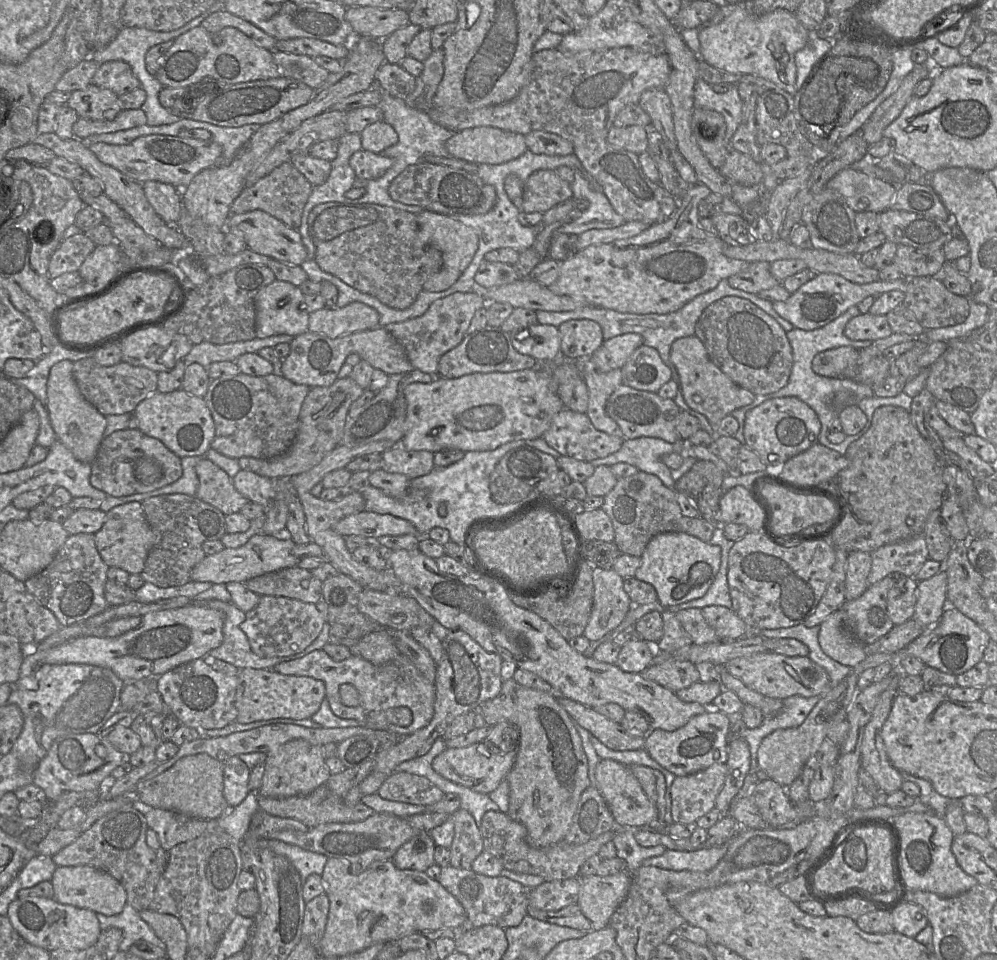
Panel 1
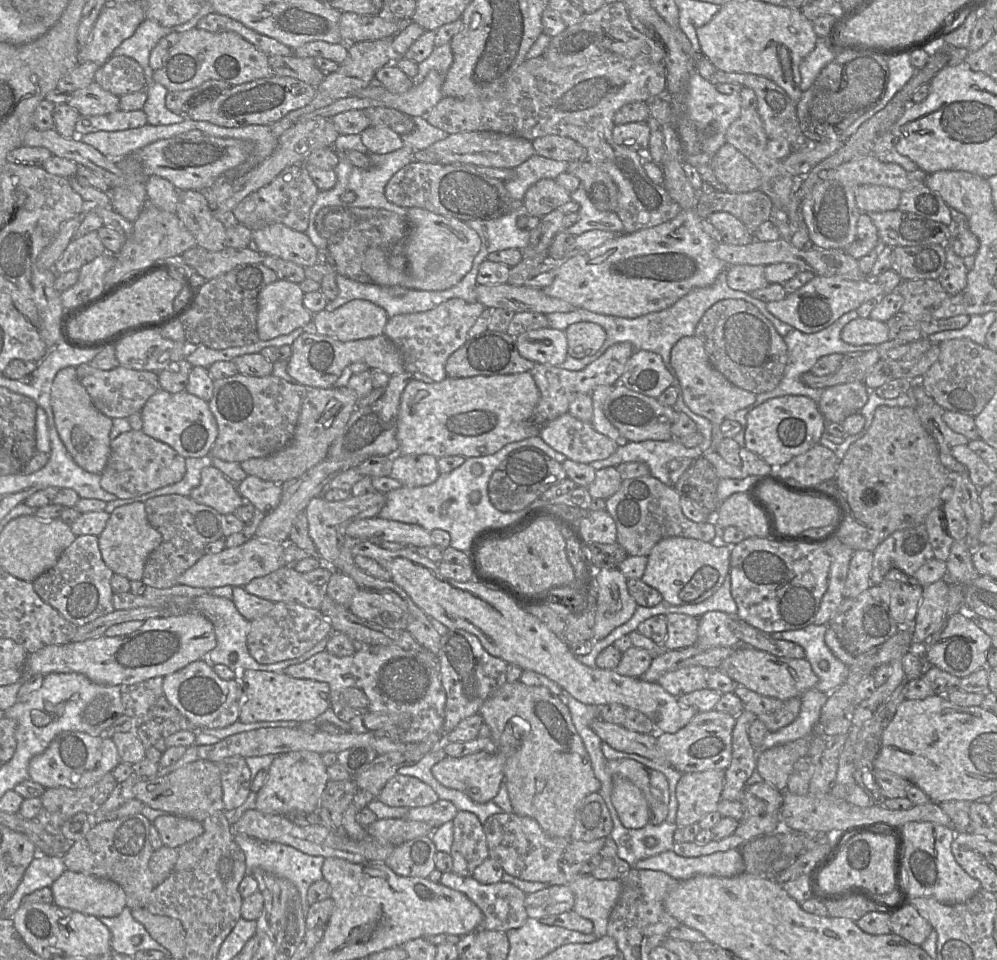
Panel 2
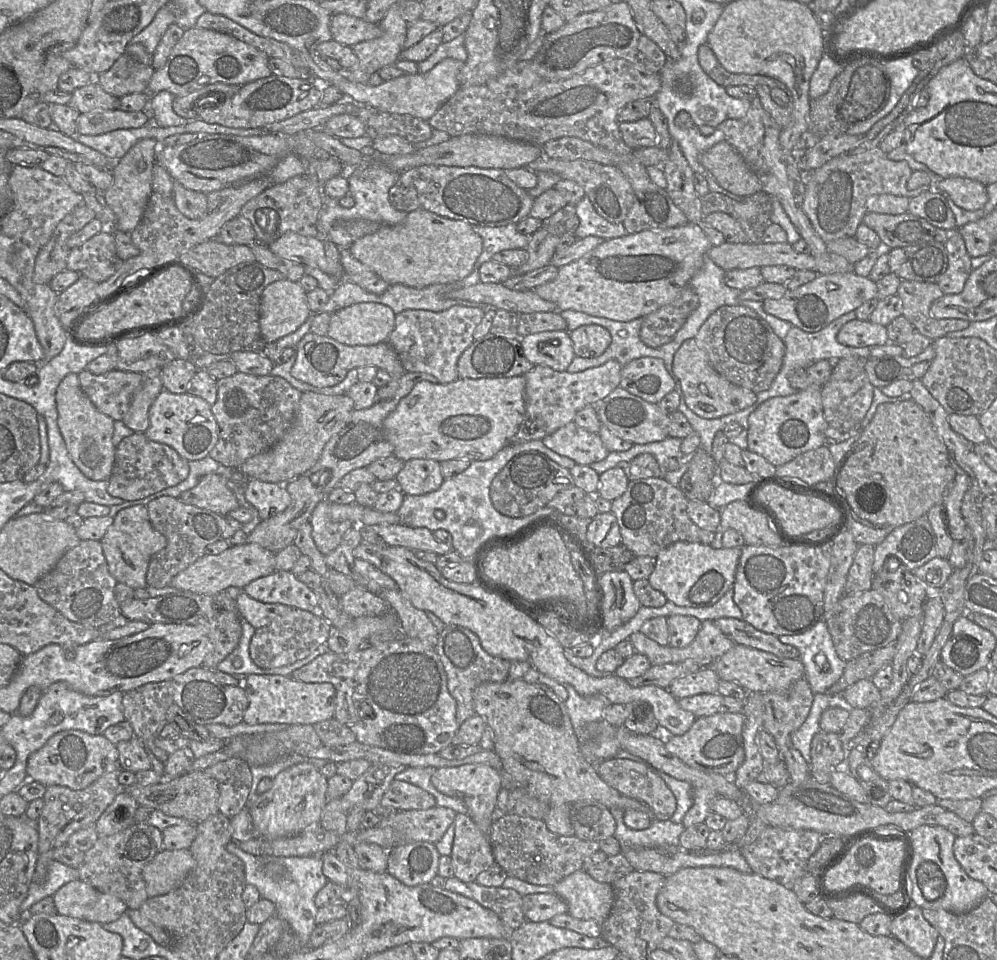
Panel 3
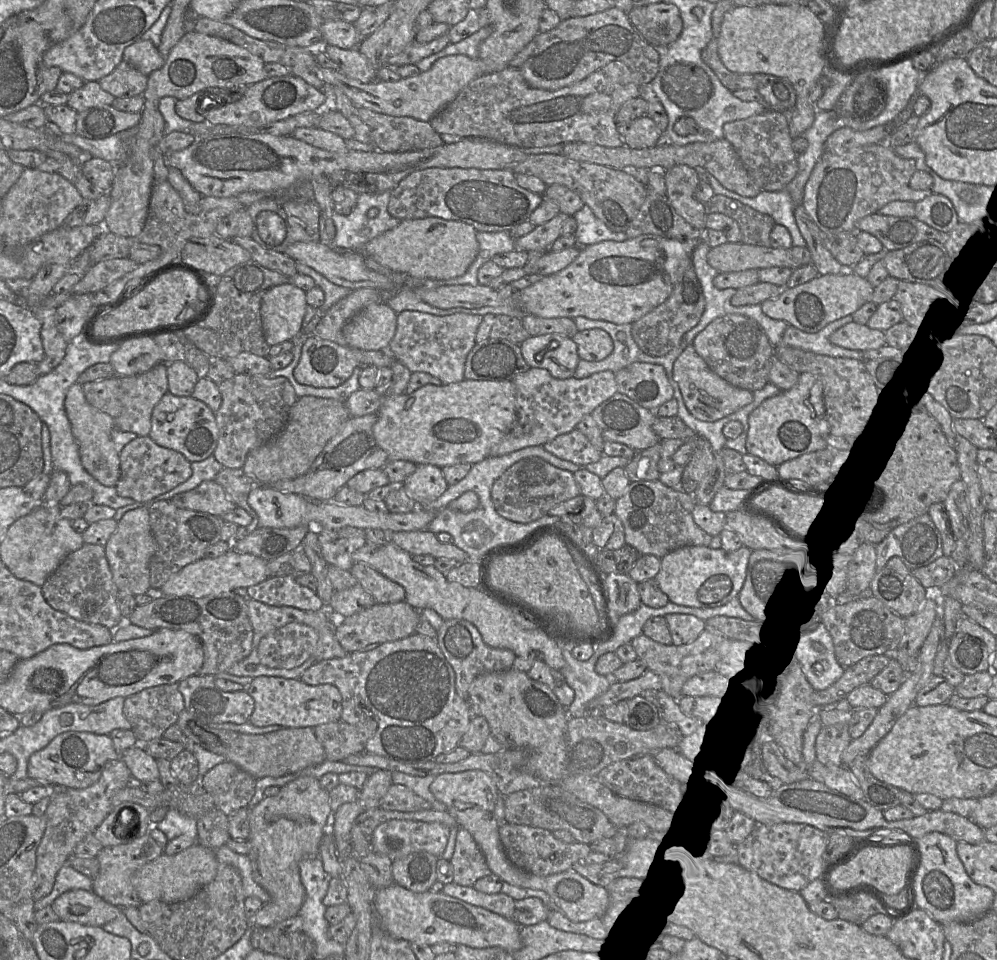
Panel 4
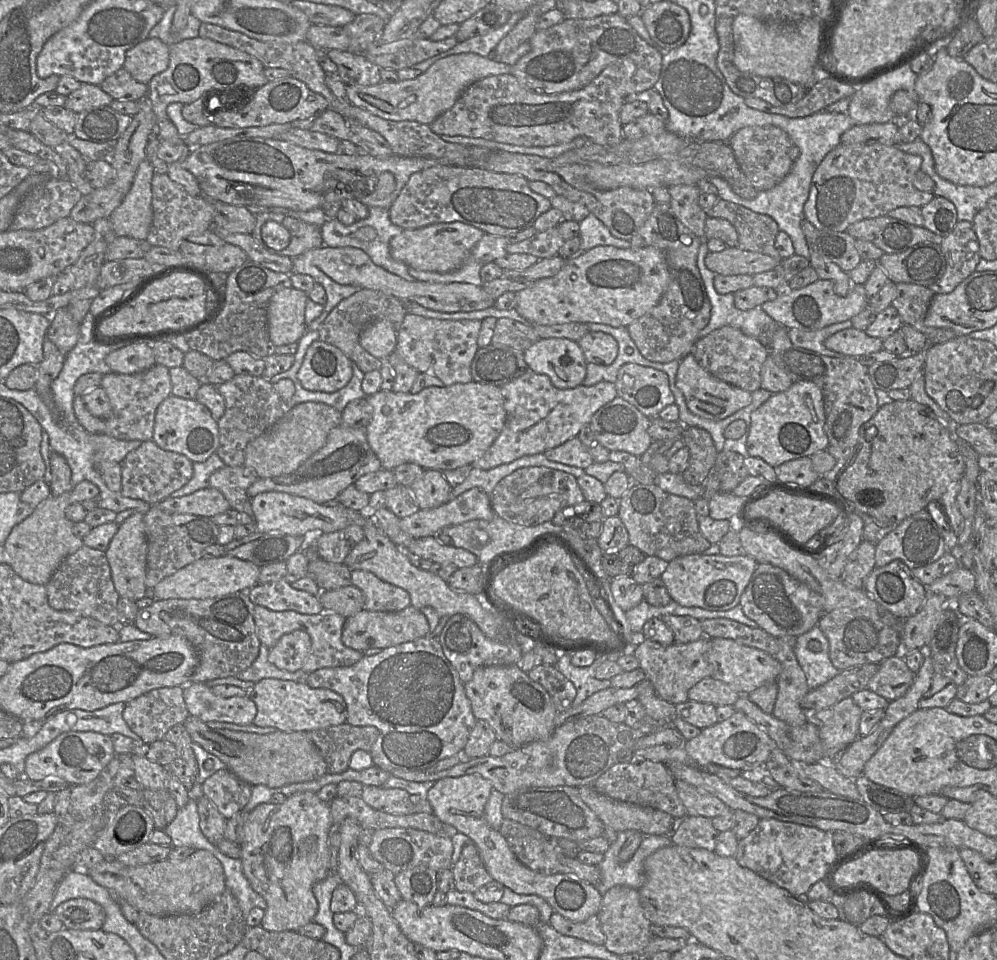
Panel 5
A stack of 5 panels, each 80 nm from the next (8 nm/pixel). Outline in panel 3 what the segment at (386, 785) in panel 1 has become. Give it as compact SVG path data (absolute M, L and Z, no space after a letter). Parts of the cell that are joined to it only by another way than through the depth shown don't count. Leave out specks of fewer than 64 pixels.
M393 780L380 805L388 810L427 810L436 806L436 800L416 785Z

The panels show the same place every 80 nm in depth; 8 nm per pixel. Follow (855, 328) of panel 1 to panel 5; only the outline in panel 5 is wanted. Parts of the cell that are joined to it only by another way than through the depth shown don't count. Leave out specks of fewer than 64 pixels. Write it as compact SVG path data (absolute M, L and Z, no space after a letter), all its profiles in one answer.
M854 327L840 330L824 341L824 345L833 351L848 357L859 357L883 349L883 340L871 337L865 331Z

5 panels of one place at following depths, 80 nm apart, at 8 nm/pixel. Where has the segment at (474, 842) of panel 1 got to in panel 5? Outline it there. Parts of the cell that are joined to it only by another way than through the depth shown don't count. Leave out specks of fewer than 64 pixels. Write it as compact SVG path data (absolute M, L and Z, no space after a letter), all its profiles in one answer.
M473 842L464 845L459 860L452 865L455 888L459 892L475 893L492 881L485 869L479 851Z

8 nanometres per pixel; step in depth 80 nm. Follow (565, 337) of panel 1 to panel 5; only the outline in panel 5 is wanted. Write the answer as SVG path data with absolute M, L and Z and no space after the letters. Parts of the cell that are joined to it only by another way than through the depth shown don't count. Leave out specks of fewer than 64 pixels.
M588 332L578 342L587 363L610 365L618 354L618 343L609 334Z

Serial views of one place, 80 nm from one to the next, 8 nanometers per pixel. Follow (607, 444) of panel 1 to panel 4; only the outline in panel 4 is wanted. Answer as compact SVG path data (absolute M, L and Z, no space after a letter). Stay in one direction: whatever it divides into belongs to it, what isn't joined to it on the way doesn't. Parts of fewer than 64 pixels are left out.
M579 430L561 434L543 445L544 449L560 459L570 461L581 467L600 460L603 450L595 448Z

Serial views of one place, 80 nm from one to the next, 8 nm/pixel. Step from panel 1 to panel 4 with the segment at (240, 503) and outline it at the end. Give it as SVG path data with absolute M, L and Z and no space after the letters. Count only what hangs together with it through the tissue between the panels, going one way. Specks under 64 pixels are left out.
M215 480L203 481L197 487L175 495L171 501L179 508L206 512L215 516L222 516L237 507Z

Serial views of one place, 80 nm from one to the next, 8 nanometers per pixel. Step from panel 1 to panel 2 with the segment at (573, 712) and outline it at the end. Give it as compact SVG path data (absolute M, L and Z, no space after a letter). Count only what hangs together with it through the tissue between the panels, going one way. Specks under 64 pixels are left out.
M601 717L593 720L591 728L602 742L617 751L638 754L663 766L669 766L666 754L658 746L656 736L653 734L630 731Z

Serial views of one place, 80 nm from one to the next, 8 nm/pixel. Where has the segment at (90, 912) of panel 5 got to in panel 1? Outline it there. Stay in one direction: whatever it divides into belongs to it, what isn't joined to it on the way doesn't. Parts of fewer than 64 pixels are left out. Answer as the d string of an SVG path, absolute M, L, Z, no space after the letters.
M58 866L51 883L57 902L89 909L106 916L120 914L127 903L127 893L122 884L110 874L92 866Z

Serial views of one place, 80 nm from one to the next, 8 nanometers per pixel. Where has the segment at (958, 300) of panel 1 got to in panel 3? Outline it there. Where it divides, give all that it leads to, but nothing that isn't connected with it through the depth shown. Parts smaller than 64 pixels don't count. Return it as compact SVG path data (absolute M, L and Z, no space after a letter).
M902 280L897 295L902 300L902 315L914 326L915 331L931 340L944 337L950 332L964 330L970 324L964 319L934 319L930 317L929 310L932 303L944 295L937 283Z

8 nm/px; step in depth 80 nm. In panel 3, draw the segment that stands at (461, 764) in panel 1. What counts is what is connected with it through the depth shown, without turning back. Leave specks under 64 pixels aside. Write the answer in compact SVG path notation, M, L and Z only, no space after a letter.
M480 763L442 767L436 769L433 773L431 782L442 794L460 799L467 807L467 815L471 817L480 831L488 838L493 823L492 813L496 808L497 796L502 788L501 777L497 771Z

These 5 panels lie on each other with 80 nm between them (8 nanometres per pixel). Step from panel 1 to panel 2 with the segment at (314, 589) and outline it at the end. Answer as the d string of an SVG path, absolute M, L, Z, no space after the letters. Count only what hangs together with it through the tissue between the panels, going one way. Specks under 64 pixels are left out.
M295 568L278 570L251 580L244 589L252 595L276 602L292 602L312 609L320 609L323 589L308 582Z

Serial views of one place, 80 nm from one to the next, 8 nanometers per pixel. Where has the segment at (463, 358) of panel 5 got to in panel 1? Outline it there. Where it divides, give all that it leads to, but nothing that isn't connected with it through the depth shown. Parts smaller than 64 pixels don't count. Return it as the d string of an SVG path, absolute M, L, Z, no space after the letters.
M481 291L455 292L435 300L421 316L390 323L384 328L403 346L414 369L438 376L438 363L443 354L458 346L467 335L475 312L486 306Z

